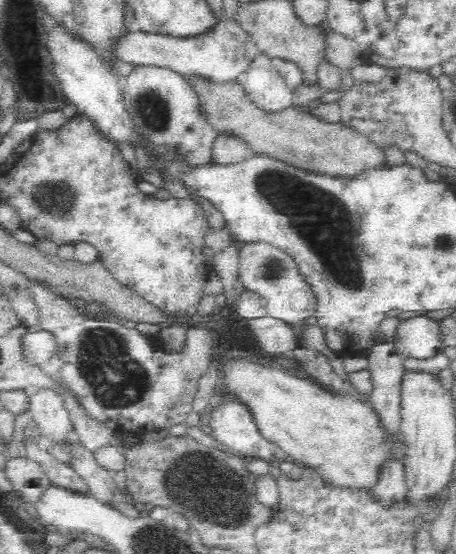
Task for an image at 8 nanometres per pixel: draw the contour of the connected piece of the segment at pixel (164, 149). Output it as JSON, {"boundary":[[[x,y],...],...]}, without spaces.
{"boundary":[[[137,65],[121,79],[121,95],[125,111],[133,122],[133,133],[149,155],[153,169],[157,169],[165,180],[164,189],[174,197],[197,200],[204,208],[210,229],[226,228],[222,211],[217,209],[204,195],[199,195],[184,182],[184,174],[191,173],[212,161],[214,139],[220,134],[207,122],[195,91],[184,77],[168,68],[155,65]]]}

